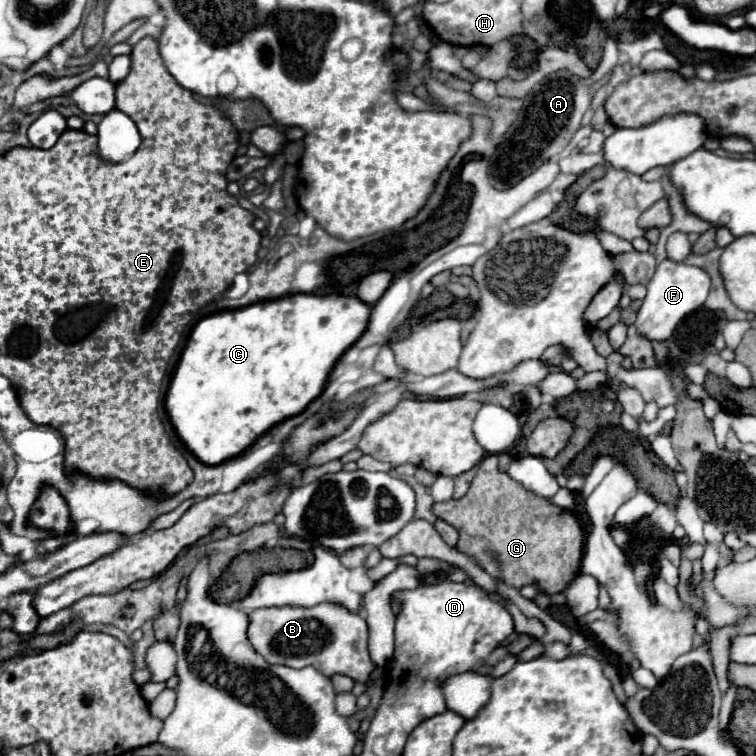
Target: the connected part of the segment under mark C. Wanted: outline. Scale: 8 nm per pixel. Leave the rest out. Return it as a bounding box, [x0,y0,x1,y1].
[165,294,370,466]

